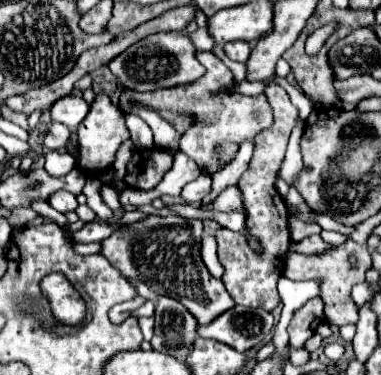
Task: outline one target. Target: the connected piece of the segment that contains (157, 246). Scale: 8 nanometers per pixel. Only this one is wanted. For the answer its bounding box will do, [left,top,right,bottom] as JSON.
[101,215,235,323]

